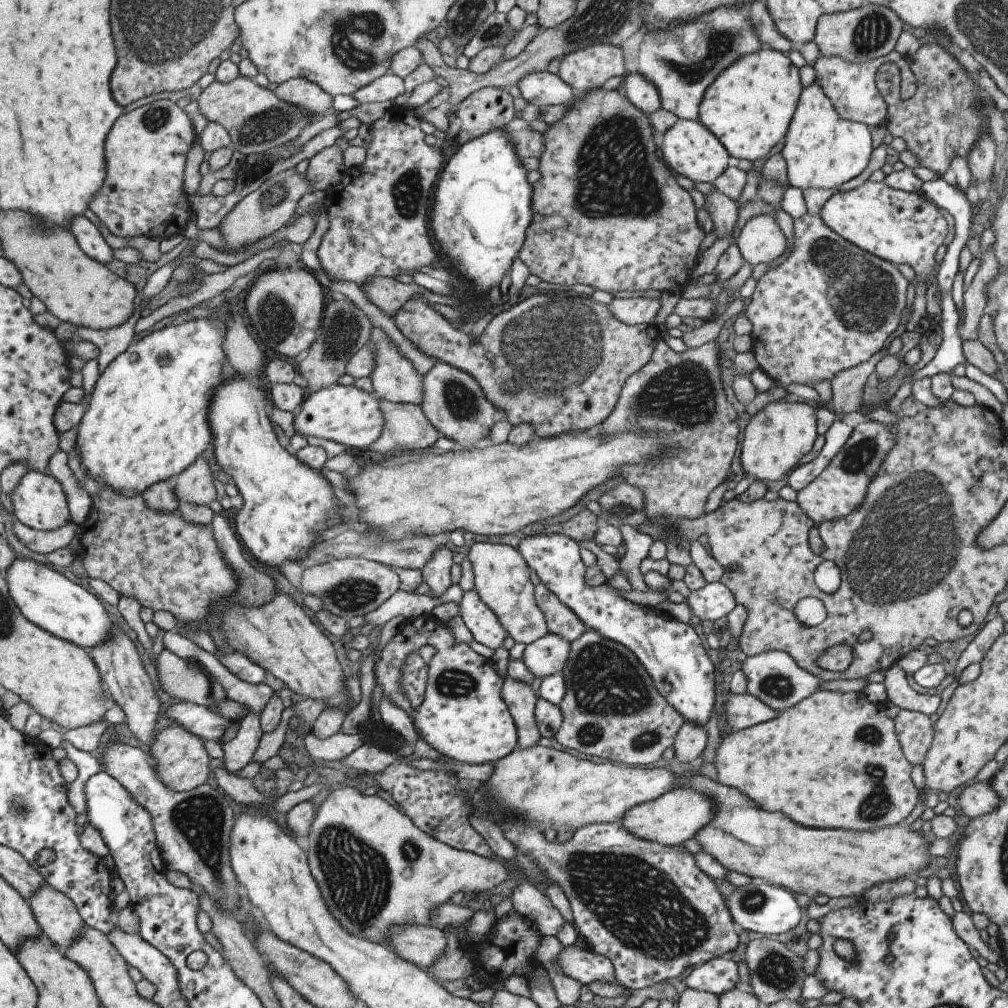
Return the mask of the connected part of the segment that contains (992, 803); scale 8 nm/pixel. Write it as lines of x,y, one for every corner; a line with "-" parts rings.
973,780
957,796
957,804
963,816
973,818
988,813
997,806
997,795
987,782

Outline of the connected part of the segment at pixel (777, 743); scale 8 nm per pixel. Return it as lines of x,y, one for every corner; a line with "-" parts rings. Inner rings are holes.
821,689
800,700
795,706
783,711
778,717
775,716
771,720
766,720
749,728
733,731
726,738
722,738
713,762
717,771
716,781
740,790
749,801
753,801
759,808
766,811
783,812
787,818
791,818
793,822
797,822
801,826
845,828
845,830
857,831
872,831
881,827
898,825
913,810
913,806
917,802
918,791
909,777
911,765
903,756
893,728
893,720
885,716
882,705
872,705
863,696
857,696
855,692
840,693

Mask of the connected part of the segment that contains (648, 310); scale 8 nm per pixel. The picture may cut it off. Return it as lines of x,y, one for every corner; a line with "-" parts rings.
631,297
613,299
607,305
610,313
626,325
653,324
653,318
659,310
658,298

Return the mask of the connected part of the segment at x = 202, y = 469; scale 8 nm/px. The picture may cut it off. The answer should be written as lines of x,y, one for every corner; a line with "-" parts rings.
197,457
171,480
171,488
177,502
209,504
215,498
211,472
203,457

